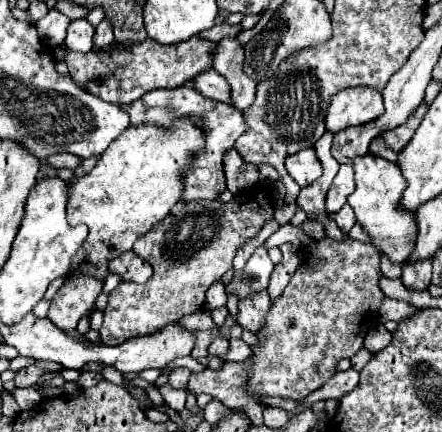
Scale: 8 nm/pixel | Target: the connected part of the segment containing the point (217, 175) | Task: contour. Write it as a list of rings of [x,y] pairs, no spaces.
[[[191,85],[173,89],[173,91],[149,91],[141,99],[137,99],[129,105],[121,105],[121,109],[129,113],[131,125],[153,123],[153,125],[159,125],[159,127],[165,127],[165,125],[171,127],[175,119],[197,117],[197,125],[205,131],[205,147],[189,161],[187,171],[181,171],[181,177],[183,177],[183,183],[185,183],[181,199],[183,201],[201,201],[201,199],[213,201],[227,189],[225,171],[223,171],[223,157],[229,149],[235,147],[235,141],[247,129],[241,111],[237,111],[233,105],[217,103],[209,97],[203,97]]]

